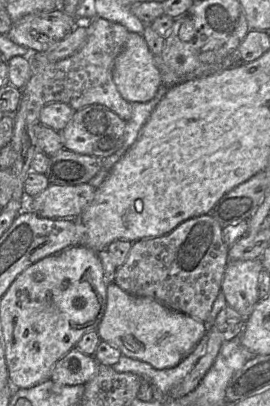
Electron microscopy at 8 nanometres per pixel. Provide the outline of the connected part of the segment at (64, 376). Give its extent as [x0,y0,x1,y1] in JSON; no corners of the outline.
[50,347,99,385]

